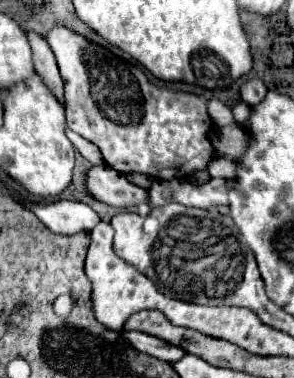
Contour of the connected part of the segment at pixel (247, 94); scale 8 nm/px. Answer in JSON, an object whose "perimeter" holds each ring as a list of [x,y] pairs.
{"perimeter":[[[248,80],[244,86],[242,86],[242,100],[248,104],[248,106],[256,106],[264,94],[268,92],[268,88],[264,86],[262,80]]]}

